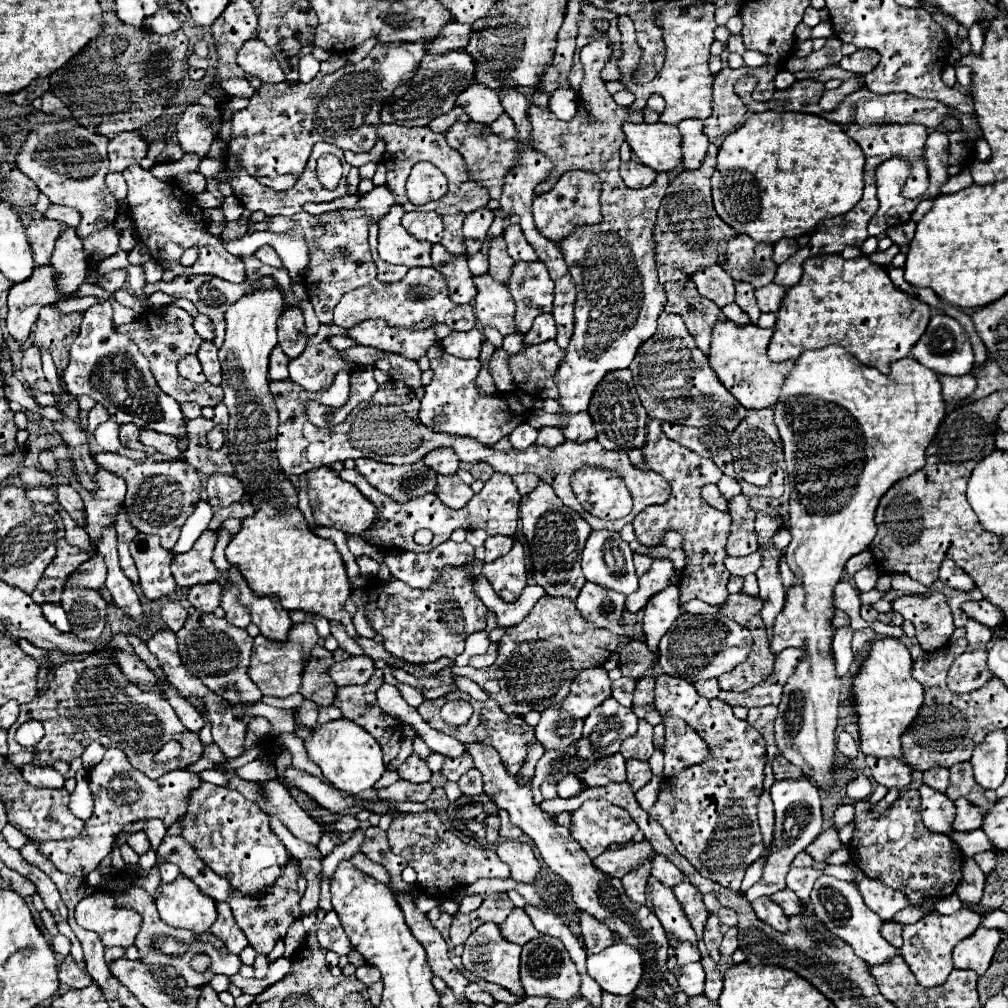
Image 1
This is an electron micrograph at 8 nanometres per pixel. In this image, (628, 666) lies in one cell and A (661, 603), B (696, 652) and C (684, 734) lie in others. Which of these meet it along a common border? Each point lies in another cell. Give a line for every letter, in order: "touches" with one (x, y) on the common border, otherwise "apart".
A: touches (649, 647)
B: touches (656, 660)
C: apart

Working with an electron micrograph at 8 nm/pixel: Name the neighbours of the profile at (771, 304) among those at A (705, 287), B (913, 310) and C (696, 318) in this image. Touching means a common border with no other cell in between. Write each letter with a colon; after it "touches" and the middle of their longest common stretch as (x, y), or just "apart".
A: apart
B: touches (782, 301)
C: apart

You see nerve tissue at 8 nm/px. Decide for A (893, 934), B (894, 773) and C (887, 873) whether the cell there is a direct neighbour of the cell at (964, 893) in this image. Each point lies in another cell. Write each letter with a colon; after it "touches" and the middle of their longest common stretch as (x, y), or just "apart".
A: apart
B: apart
C: touches (961, 876)

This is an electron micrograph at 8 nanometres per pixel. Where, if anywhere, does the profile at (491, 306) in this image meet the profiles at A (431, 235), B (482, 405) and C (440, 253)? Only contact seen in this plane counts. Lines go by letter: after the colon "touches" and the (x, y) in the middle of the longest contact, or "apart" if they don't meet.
A: apart
B: apart
C: touches (475, 287)

